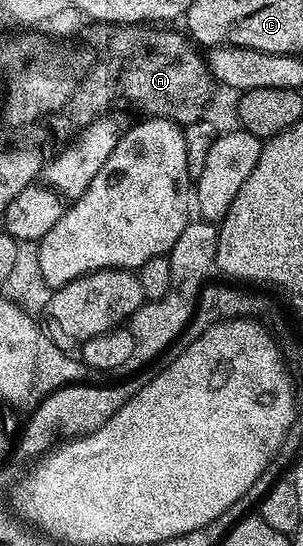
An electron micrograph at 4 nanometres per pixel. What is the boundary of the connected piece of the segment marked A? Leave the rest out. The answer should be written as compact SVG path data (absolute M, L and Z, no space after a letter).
M144 24L141 30L124 30L122 34L118 34L118 42L114 42L114 54L118 54L114 66L118 70L118 82L114 82L112 92L117 99L119 96L120 99L131 102L143 115L166 118L178 125L187 126L203 119L216 84L203 51L181 29L166 29L170 28L155 28Z

